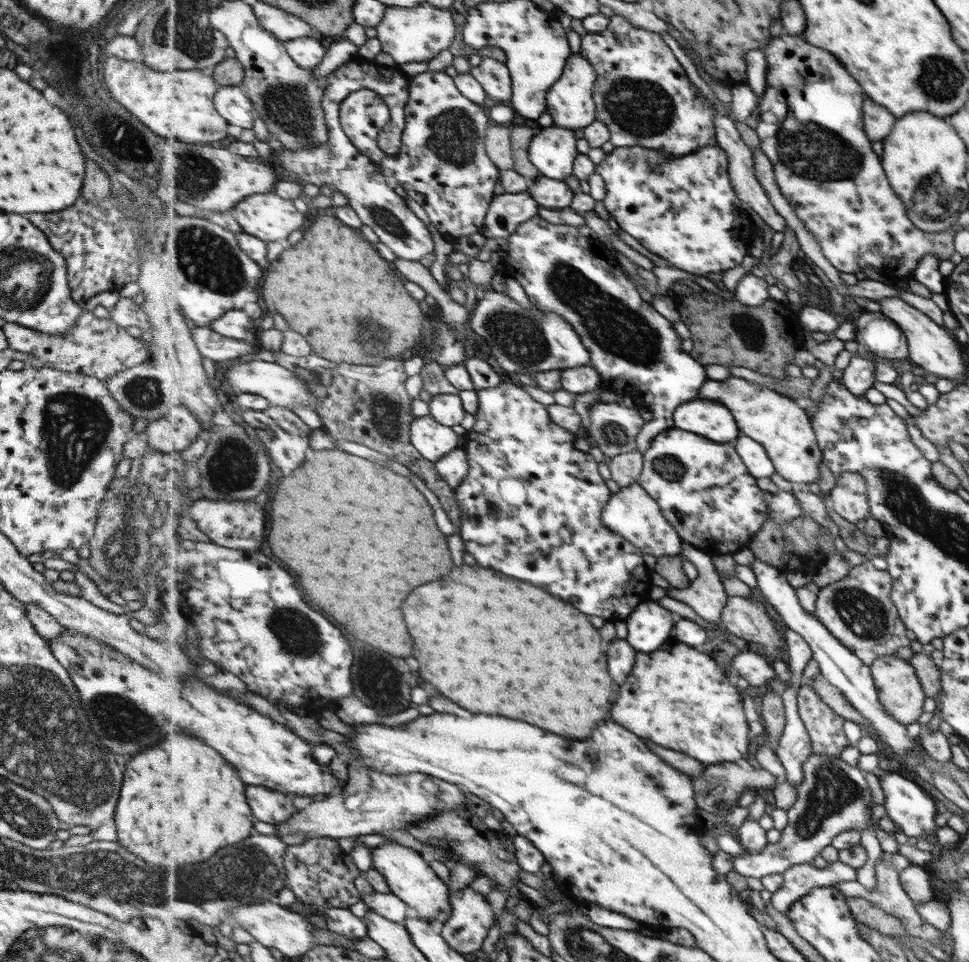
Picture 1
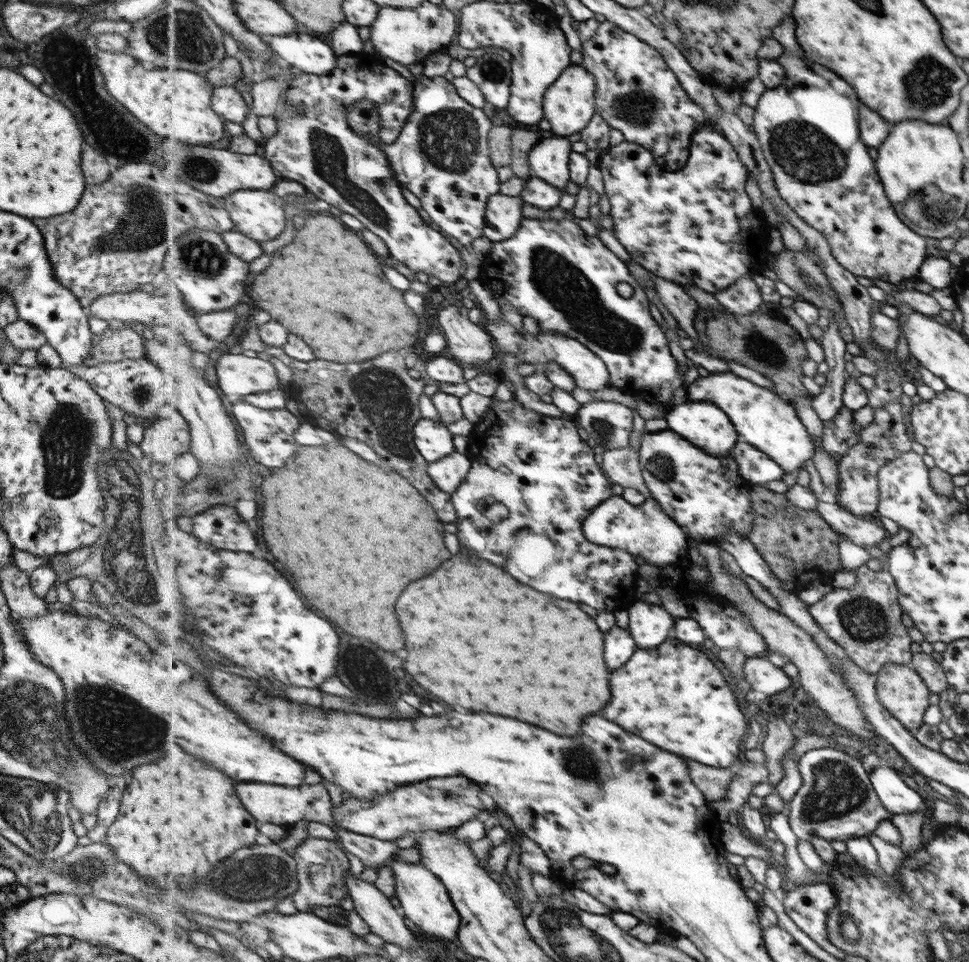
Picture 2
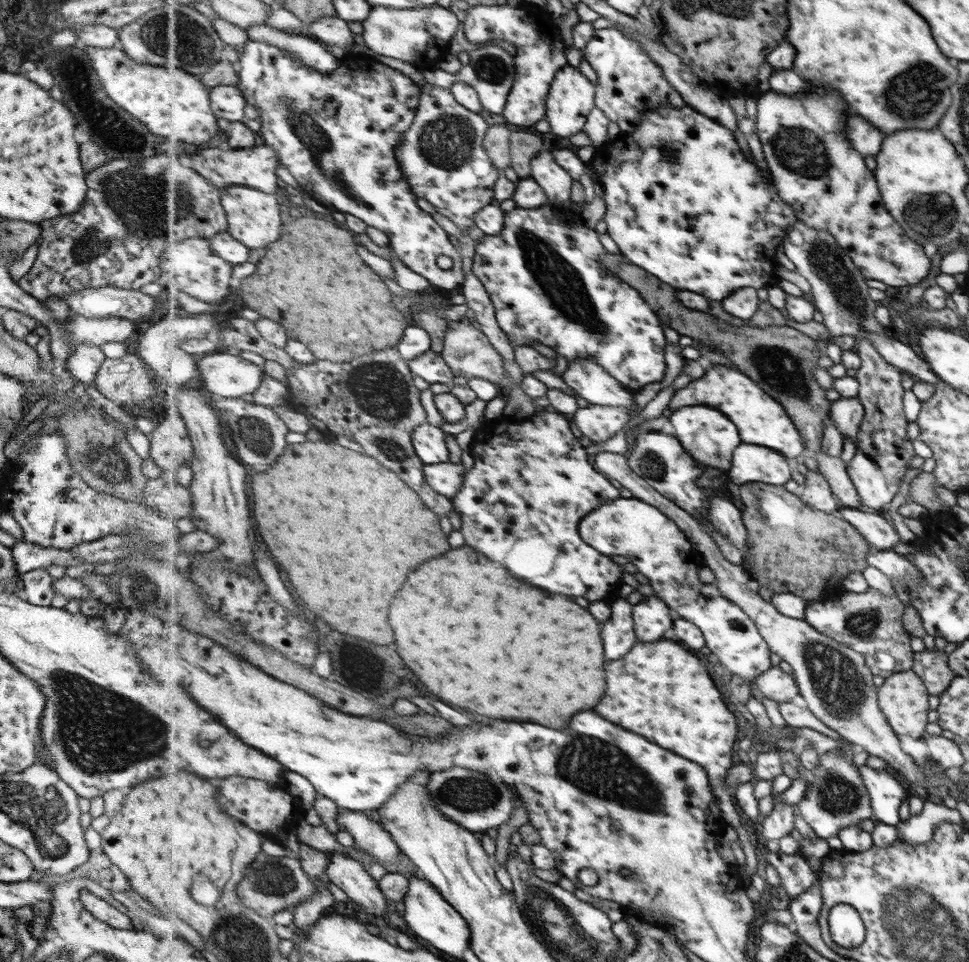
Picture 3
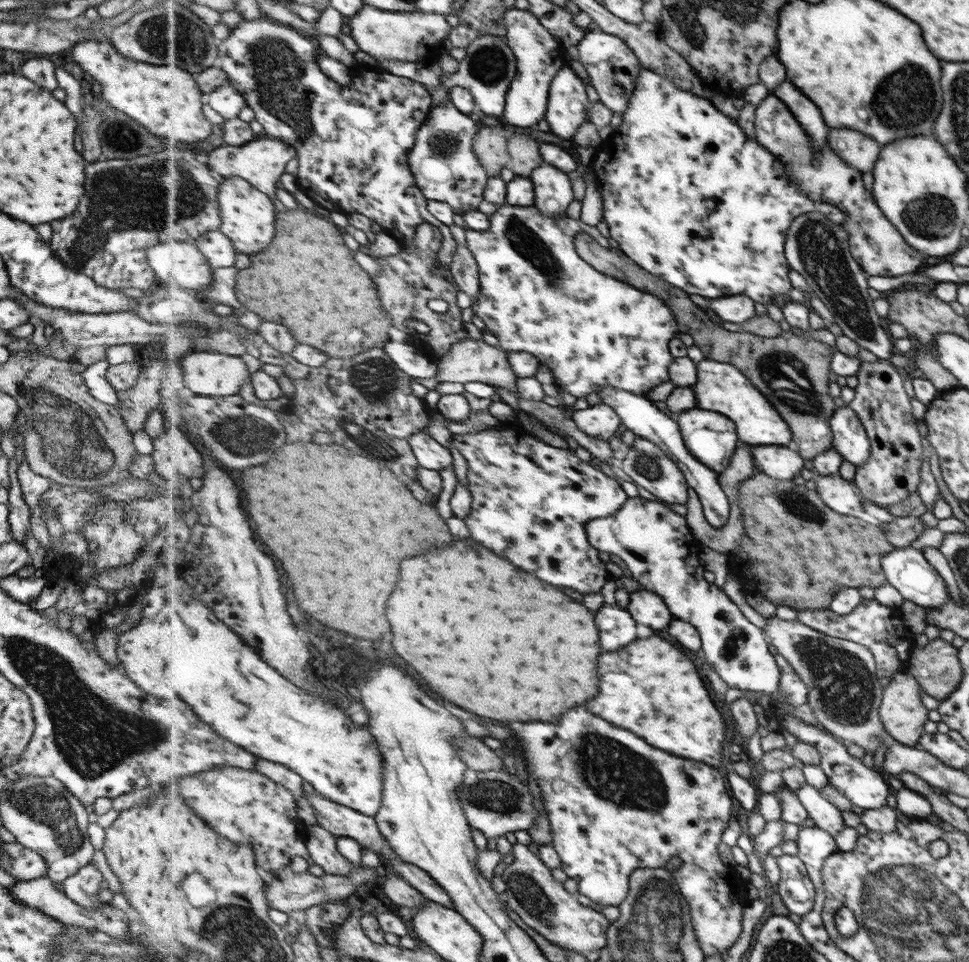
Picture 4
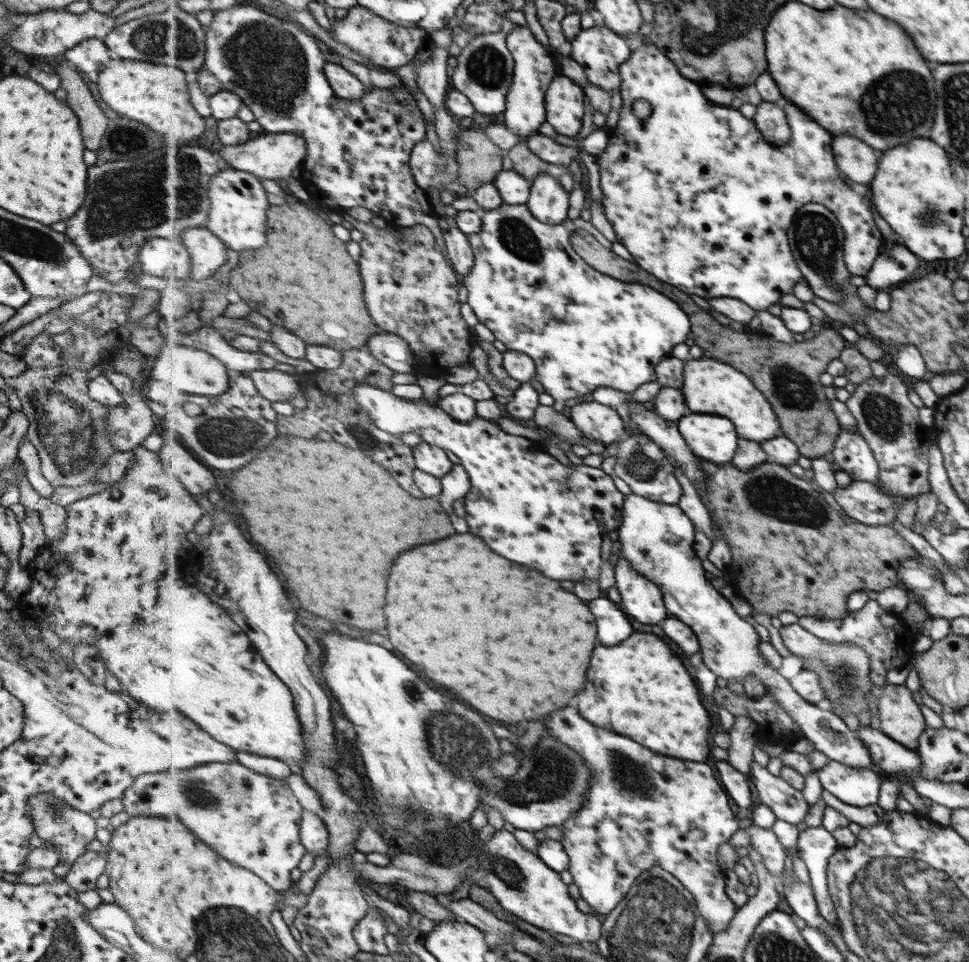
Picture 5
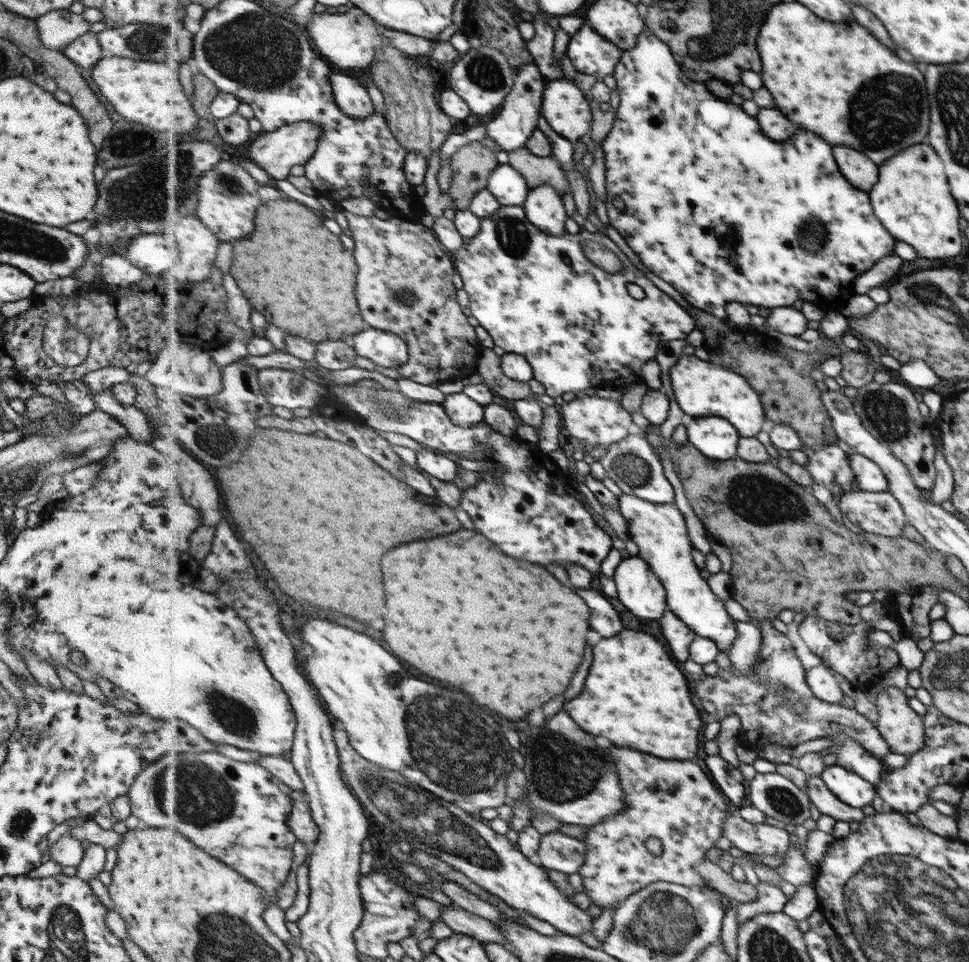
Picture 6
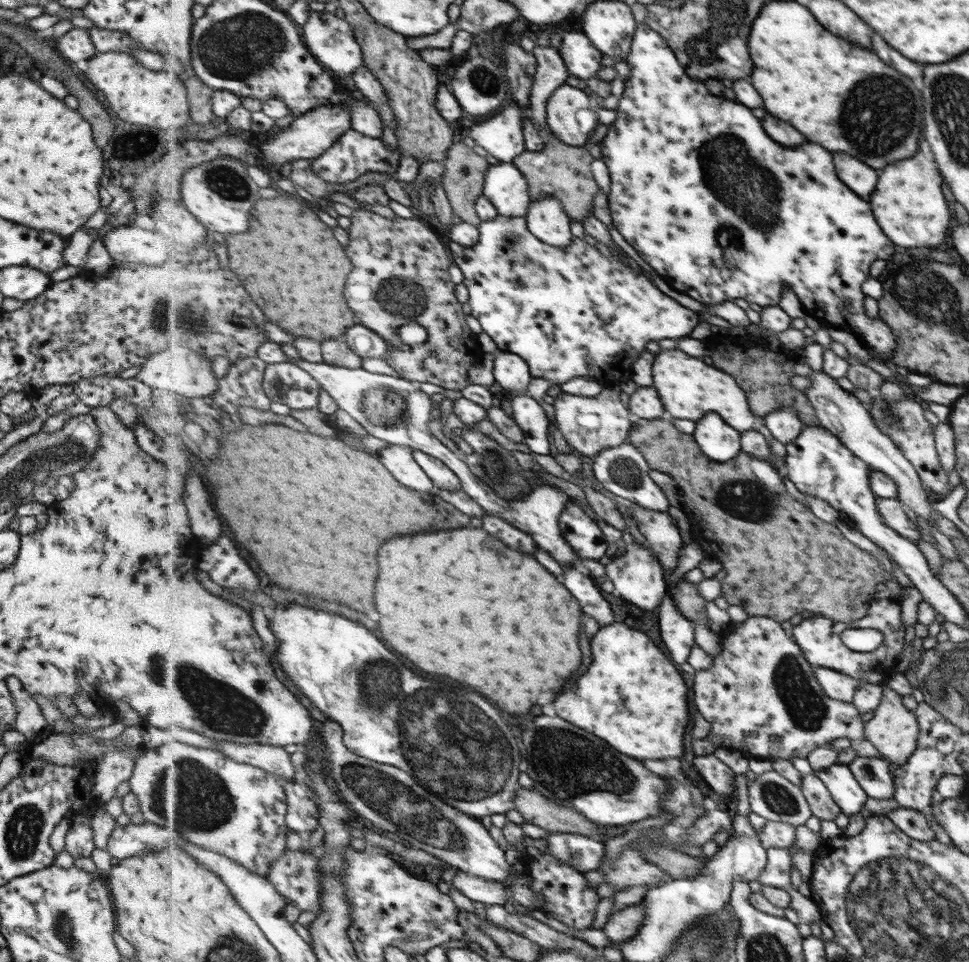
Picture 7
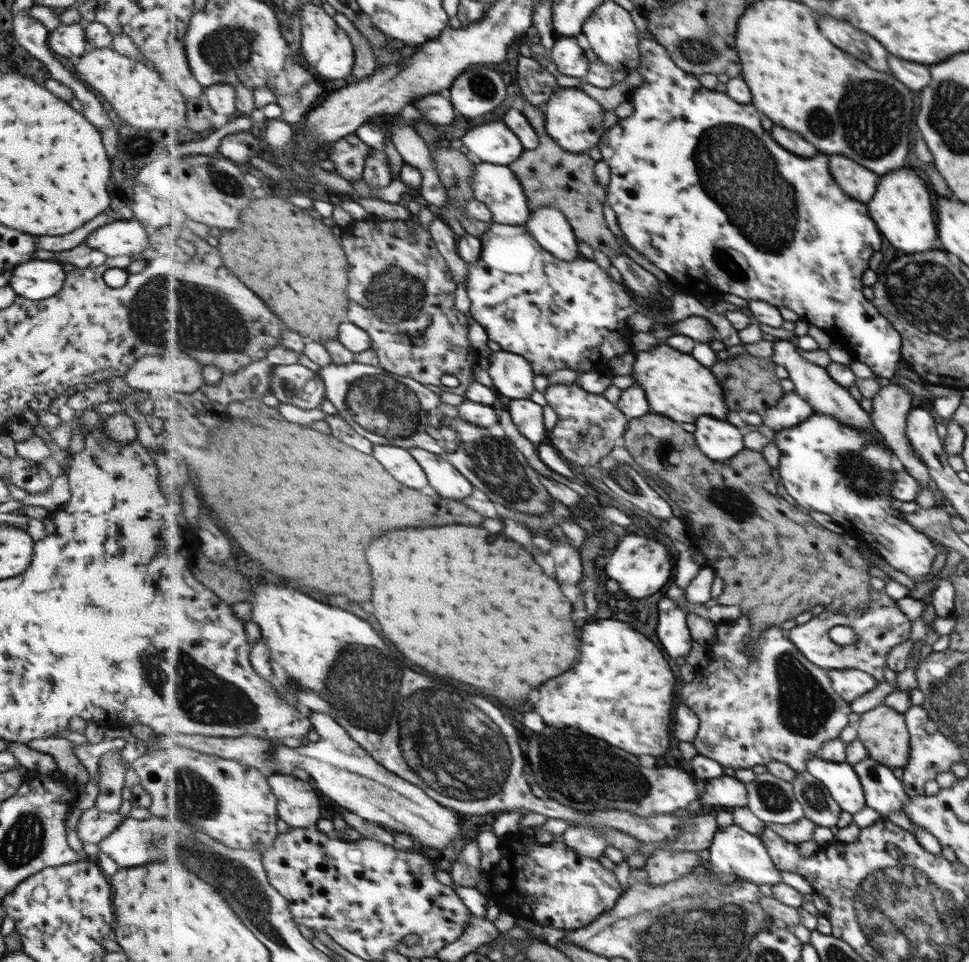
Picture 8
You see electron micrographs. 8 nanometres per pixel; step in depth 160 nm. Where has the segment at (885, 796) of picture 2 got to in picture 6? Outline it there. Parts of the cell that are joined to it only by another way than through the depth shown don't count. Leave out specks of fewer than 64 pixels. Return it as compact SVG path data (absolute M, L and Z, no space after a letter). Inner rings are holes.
M830 765L823 771L821 778L831 789L831 794L851 806L851 808L863 808L871 804L875 791L869 781L851 772L850 769L843 768L842 765Z

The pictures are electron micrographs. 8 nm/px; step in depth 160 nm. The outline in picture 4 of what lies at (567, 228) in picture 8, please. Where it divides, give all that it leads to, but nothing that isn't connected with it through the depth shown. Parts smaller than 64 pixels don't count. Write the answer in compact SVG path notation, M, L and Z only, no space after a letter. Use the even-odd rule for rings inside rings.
M546 163L532 172L530 180L535 188L535 208L543 216L565 216L569 204L575 200L567 173Z

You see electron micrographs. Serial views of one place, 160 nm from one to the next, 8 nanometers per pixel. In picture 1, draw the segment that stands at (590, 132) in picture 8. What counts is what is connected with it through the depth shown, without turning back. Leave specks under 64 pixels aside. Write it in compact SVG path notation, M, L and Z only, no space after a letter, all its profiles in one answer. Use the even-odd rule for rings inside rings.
M580 52L573 53L567 63L566 71L555 83L547 95L548 110L546 119L553 124L571 130L585 128L598 120L596 102L594 101L594 86L598 82L598 72L591 61Z

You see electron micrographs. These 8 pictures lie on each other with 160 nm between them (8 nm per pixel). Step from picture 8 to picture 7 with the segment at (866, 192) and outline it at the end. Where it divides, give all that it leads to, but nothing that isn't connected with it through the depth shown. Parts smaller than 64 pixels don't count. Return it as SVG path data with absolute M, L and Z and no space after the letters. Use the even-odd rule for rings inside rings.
M835 152L835 168L839 168L839 176L843 176L843 184L847 188L855 188L859 196L869 196L877 184L877 174L867 164L851 158L849 154Z

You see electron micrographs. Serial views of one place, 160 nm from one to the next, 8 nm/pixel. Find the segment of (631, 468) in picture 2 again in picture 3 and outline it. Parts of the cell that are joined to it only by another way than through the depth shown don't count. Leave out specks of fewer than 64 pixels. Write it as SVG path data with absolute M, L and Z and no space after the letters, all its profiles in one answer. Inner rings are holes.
M603 451L596 456L596 468L599 468L599 471L608 478L617 480L635 498L662 509L667 516L671 517L671 520L679 525L679 528L683 529L683 532L686 532L696 550L704 556L705 563L714 573L716 577L714 584L718 586L723 596L738 604L755 621L759 632L770 644L772 652L792 667L793 676L800 689L800 701L811 710L811 713L848 744L855 745L860 750L864 749L871 756L882 758L889 765L890 770L901 773L911 786L924 796L928 795L923 782L923 774L925 774L923 768L915 765L911 756L901 751L896 735L879 711L877 688L872 682L874 676L869 671L869 666L865 665L863 655L847 648L844 644L835 642L805 619L785 616L771 601L763 600L759 596L761 582L753 576L753 573L749 572L744 565L729 562L719 550L717 542L703 531L701 523L633 471L630 468L628 457L623 456L623 453Z

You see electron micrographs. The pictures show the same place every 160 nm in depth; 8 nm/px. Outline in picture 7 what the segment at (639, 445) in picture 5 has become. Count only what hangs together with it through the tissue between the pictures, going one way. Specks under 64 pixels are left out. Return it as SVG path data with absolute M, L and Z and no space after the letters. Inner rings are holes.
M627 441L619 446L601 451L593 463L595 477L605 489L614 495L652 511L667 512L669 510L669 500L667 500L665 492L661 490L661 486L657 486L655 480L651 478L650 464L645 460L642 450L637 445Z

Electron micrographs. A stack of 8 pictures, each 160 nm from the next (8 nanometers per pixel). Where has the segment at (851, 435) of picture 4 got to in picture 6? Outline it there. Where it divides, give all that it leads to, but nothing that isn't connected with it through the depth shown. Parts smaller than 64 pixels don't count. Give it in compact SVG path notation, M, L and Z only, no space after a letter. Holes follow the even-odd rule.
M839 443L839 447L850 458L851 470L854 470L854 481L858 484L859 491L887 491L886 478L869 458L850 449L845 443Z

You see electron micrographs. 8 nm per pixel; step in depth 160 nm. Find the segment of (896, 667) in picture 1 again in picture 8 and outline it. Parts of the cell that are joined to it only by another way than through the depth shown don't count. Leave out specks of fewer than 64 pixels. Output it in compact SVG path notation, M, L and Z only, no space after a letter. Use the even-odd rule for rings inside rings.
M884 705L859 716L857 740L868 757L891 770L905 767L910 752L910 734L906 729L905 716Z

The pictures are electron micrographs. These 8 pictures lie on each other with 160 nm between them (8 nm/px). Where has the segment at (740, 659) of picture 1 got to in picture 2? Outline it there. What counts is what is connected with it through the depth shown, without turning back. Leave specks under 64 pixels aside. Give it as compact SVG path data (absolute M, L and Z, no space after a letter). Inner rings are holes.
M766 657L748 658L744 663L744 675L746 682L758 696L779 694L789 689L795 681Z

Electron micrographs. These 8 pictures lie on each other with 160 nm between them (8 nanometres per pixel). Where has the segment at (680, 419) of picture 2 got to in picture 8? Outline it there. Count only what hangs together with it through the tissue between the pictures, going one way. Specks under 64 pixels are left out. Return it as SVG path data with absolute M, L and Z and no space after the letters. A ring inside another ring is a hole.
M705 415L697 419L695 426L693 433L699 448L711 457L711 460L725 461L747 448L746 433L731 422Z

